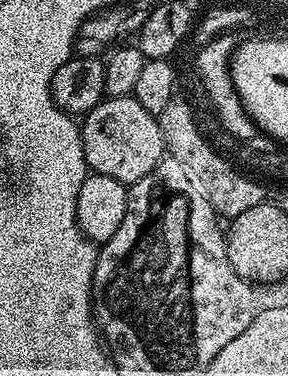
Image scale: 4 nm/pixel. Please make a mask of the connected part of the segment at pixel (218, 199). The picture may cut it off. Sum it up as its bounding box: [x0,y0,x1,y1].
[157,94,268,220]

